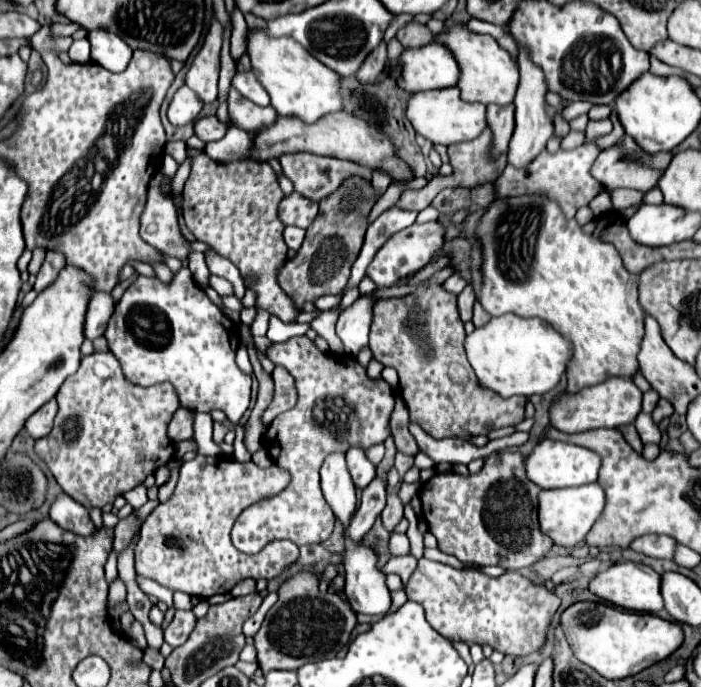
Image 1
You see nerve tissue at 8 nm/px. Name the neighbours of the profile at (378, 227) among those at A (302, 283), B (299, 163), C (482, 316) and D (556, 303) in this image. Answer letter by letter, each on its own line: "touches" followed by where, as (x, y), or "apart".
A: touches (356, 257)
B: apart
C: apart
D: apart

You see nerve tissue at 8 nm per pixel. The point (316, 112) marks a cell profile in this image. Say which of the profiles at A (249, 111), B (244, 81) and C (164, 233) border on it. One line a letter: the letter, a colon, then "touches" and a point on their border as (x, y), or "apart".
A: touches (274, 109)
B: touches (261, 85)
C: apart

